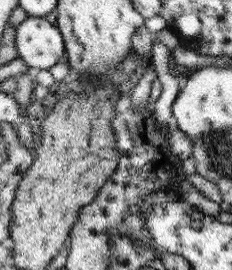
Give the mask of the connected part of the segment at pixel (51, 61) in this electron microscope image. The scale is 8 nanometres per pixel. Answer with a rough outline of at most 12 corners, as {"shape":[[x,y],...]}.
{"shape":[[53,22],[18,26],[20,58],[33,70],[57,66],[65,48]]}

